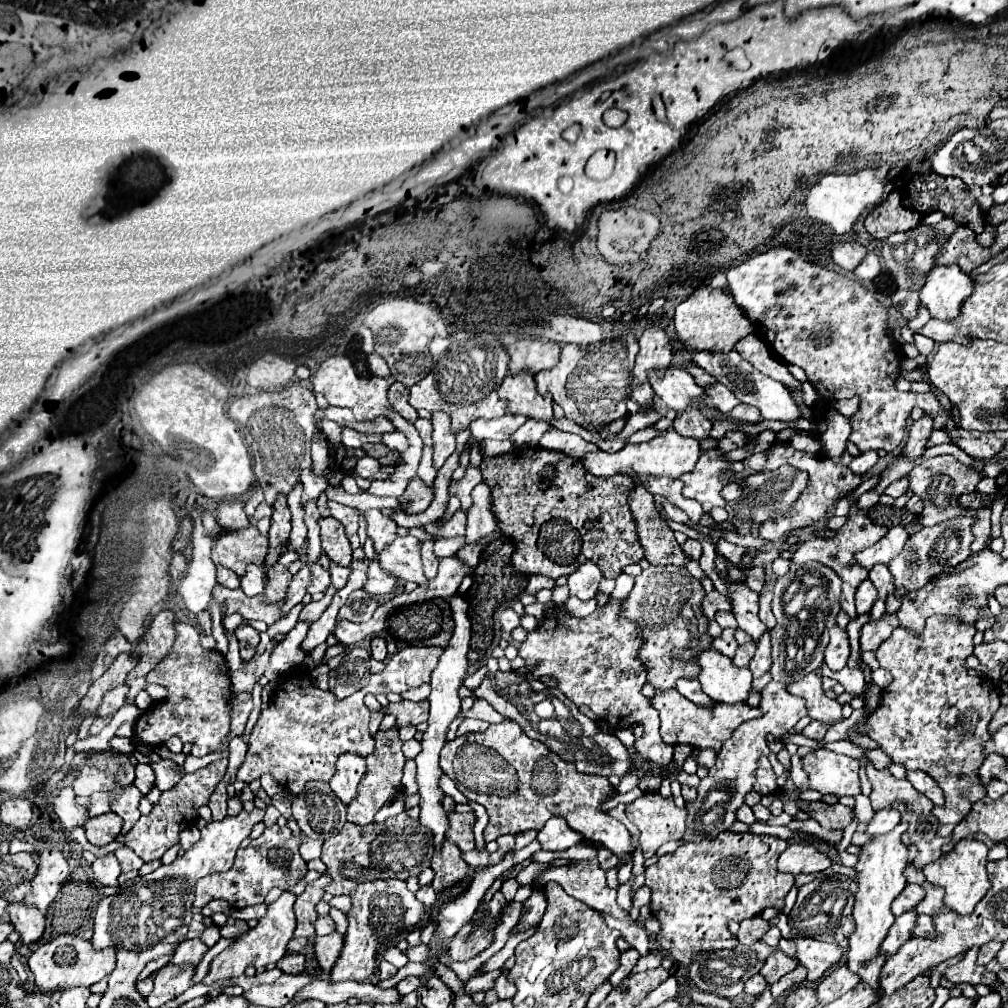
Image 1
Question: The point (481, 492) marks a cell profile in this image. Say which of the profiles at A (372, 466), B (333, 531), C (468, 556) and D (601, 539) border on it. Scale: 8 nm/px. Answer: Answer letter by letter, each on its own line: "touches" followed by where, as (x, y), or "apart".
A: apart
B: apart
C: touches (473, 542)
D: touches (491, 502)

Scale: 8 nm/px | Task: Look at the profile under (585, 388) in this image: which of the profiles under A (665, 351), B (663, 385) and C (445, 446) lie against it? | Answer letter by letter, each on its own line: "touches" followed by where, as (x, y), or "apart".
A: touches (632, 376)
B: apart
C: apart

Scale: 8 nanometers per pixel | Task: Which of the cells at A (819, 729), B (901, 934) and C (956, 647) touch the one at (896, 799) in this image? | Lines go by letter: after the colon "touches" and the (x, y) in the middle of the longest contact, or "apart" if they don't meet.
A: apart
B: apart
C: touches (936, 818)

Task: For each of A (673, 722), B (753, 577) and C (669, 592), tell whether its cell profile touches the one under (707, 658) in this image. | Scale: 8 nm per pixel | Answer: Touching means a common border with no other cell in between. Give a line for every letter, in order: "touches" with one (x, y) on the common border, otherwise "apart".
A: touches (729, 703)
B: apart
C: touches (697, 660)

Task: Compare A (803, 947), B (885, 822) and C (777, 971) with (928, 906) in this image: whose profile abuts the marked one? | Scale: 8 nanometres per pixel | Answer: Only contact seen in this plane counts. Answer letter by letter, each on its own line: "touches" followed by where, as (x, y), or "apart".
A: apart
B: apart
C: apart

